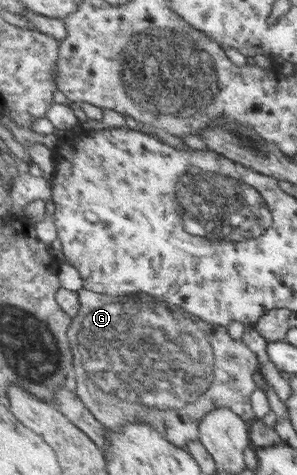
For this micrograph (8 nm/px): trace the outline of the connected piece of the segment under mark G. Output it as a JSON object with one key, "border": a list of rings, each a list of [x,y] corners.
{"border":[[[86,288],[81,289],[78,293],[81,310],[73,318],[73,324],[69,331],[69,340],[75,359],[76,393],[86,404],[86,407],[96,416],[96,419],[103,423],[105,428],[117,430],[119,427],[138,422],[141,419],[143,422],[150,422],[150,425],[157,426],[171,442],[174,442],[174,445],[186,447],[190,445],[191,441],[202,441],[199,432],[202,418],[215,409],[230,408],[246,421],[256,421],[258,419],[251,397],[252,393],[258,390],[254,373],[260,373],[261,361],[258,359],[257,353],[250,349],[243,339],[237,340],[230,337],[227,326],[213,325],[201,320],[198,316],[192,315],[190,312],[180,310],[168,303],[162,303],[155,297],[144,293],[134,296],[107,296],[106,293],[95,293],[94,290]]]}

